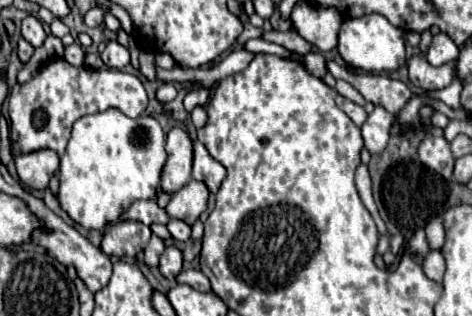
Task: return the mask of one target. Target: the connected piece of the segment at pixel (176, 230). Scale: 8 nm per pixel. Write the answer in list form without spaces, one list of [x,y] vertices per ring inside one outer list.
[[[170,219],[166,227],[168,227],[168,233],[172,235],[172,239],[176,239],[176,241],[188,241],[190,239],[190,227],[184,221]]]

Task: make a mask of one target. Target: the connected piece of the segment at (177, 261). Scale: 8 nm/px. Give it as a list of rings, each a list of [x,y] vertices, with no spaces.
[[[170,245],[164,249],[160,257],[160,273],[168,281],[174,281],[180,271],[182,271],[182,251],[176,245]]]

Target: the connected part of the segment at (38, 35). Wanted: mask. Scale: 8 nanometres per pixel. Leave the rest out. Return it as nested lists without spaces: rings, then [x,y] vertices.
[[[28,15],[28,17],[22,21],[22,37],[24,37],[34,49],[40,47],[40,45],[44,43],[44,39],[46,39],[46,33],[44,33],[44,29],[42,29],[42,23],[40,23],[36,17]]]

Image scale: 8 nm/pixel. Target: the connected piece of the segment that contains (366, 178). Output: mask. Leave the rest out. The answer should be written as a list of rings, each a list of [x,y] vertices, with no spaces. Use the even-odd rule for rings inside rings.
[[[360,165],[360,167],[356,169],[356,189],[358,189],[358,193],[360,193],[360,199],[362,199],[364,207],[370,211],[370,215],[374,217],[374,221],[376,221],[376,225],[380,227],[380,233],[382,233],[382,231],[384,231],[384,221],[382,221],[380,215],[378,215],[377,205],[374,205],[372,181],[366,165]]]

